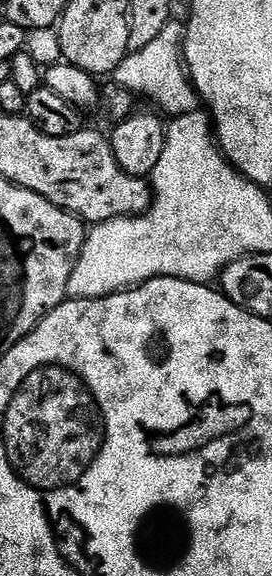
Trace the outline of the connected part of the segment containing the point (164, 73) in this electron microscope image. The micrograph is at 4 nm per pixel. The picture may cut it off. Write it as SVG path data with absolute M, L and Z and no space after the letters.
M179 19L170 21L146 47L128 52L127 57L121 59L113 74L114 83L127 88L140 98L149 97L157 105L155 107L168 118L180 117L200 108L199 92L195 90L195 84L191 82L191 75L183 60L184 36L184 22Z

